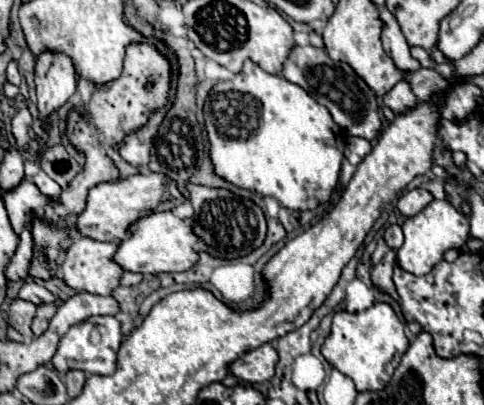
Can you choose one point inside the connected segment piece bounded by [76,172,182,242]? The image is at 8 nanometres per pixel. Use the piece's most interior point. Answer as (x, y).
(110, 206)

